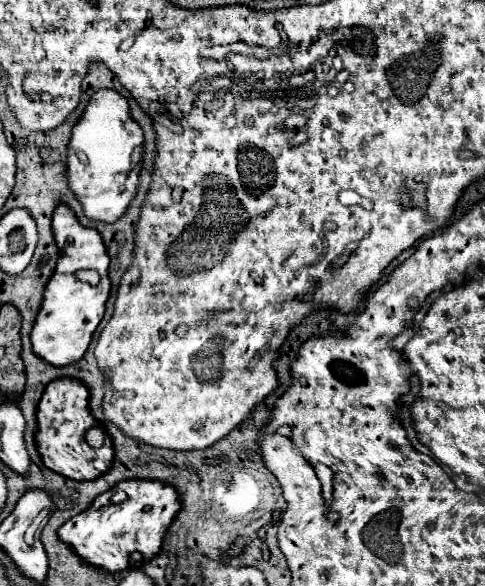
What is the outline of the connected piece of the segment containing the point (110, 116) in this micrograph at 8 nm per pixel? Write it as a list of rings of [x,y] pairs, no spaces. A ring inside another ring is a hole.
[[[116,89],[96,91],[84,115],[74,125],[68,143],[68,185],[80,199],[88,219],[114,223],[128,211],[138,193],[142,169],[142,161],[134,163],[132,153],[142,143],[144,131],[130,117],[126,97]]]

